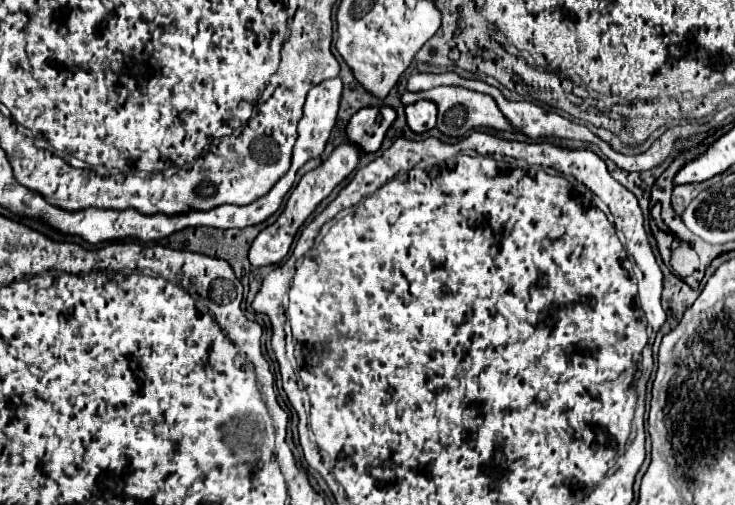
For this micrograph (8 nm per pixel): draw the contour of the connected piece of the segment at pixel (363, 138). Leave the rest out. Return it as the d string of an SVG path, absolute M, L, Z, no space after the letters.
M366 106L350 118L346 128L348 140L362 152L376 152L394 120L396 112L392 106Z

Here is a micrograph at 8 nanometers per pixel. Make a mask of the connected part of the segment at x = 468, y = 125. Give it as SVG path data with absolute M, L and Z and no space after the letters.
M438 86L432 90L422 90L422 92L404 92L400 96L400 100L404 104L414 104L418 100L432 100L438 106L438 128L448 134L448 136L456 136L462 138L466 132L474 130L474 128L482 128L482 126L490 126L494 130L508 130L508 132L518 132L516 126L510 126L508 118L498 110L498 106L486 106L486 94L474 92L474 90L466 90L466 88L458 88L458 86Z

